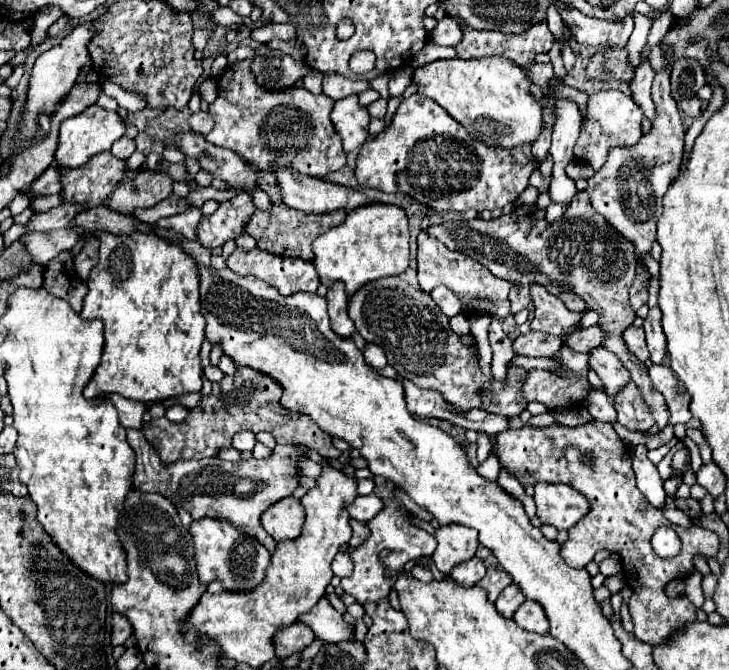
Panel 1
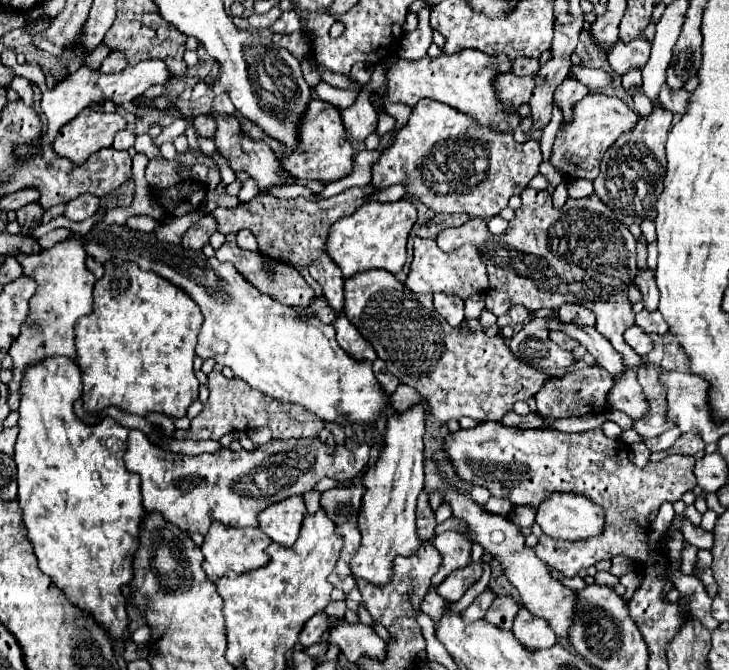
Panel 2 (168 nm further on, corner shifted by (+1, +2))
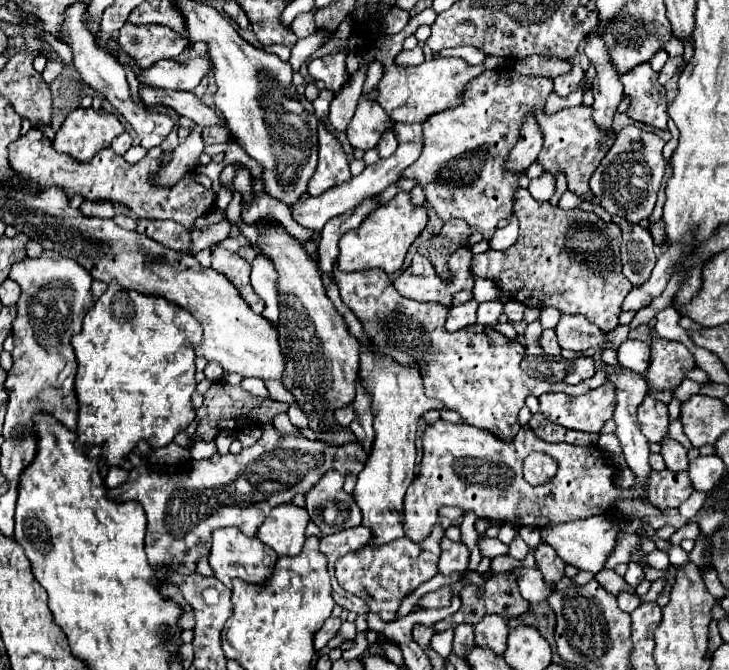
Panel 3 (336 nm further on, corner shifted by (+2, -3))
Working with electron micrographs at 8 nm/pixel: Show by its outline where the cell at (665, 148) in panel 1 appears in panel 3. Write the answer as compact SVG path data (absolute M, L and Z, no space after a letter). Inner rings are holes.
M623 126L621 132L617 132L617 140L615 144L611 146L611 150L607 152L607 156L601 160L601 164L597 166L595 174L591 176L589 180L589 186L591 186L591 192L593 194L601 194L601 206L615 218L623 218L631 224L637 224L641 222L643 218L649 218L649 214L653 212L655 208L655 202L657 202L657 192L661 188L661 182L663 182L663 176L665 176L665 158L663 158L663 146L665 146L665 140L659 138L657 134L649 132L649 130L643 130L639 126Z

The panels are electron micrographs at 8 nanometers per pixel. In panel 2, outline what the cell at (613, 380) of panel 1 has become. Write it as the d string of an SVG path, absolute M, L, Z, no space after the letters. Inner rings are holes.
M634 369L626 371L626 375L614 383L612 391L608 393L608 407L624 411L634 421L640 421L646 415L650 407L646 403L646 395L642 395L642 387L636 379Z

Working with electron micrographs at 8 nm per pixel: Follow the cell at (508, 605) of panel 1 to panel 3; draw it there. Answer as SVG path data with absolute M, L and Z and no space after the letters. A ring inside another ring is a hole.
M487 614L483 620L475 626L475 644L479 646L489 646L493 652L503 654L505 652L505 642L507 642L509 626L507 620L499 614Z

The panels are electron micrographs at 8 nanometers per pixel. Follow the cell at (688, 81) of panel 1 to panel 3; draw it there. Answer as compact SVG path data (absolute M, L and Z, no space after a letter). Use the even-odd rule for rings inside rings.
M675 56L675 58L669 58L663 66L663 70L659 72L659 84L667 84L675 74L681 74L683 72L683 56Z

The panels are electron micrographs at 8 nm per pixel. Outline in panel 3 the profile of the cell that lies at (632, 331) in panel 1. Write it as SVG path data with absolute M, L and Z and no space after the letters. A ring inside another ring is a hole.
M631 338L625 340L617 350L619 364L639 374L643 374L645 368L649 366L649 354L651 354L651 348L645 342L631 340Z

